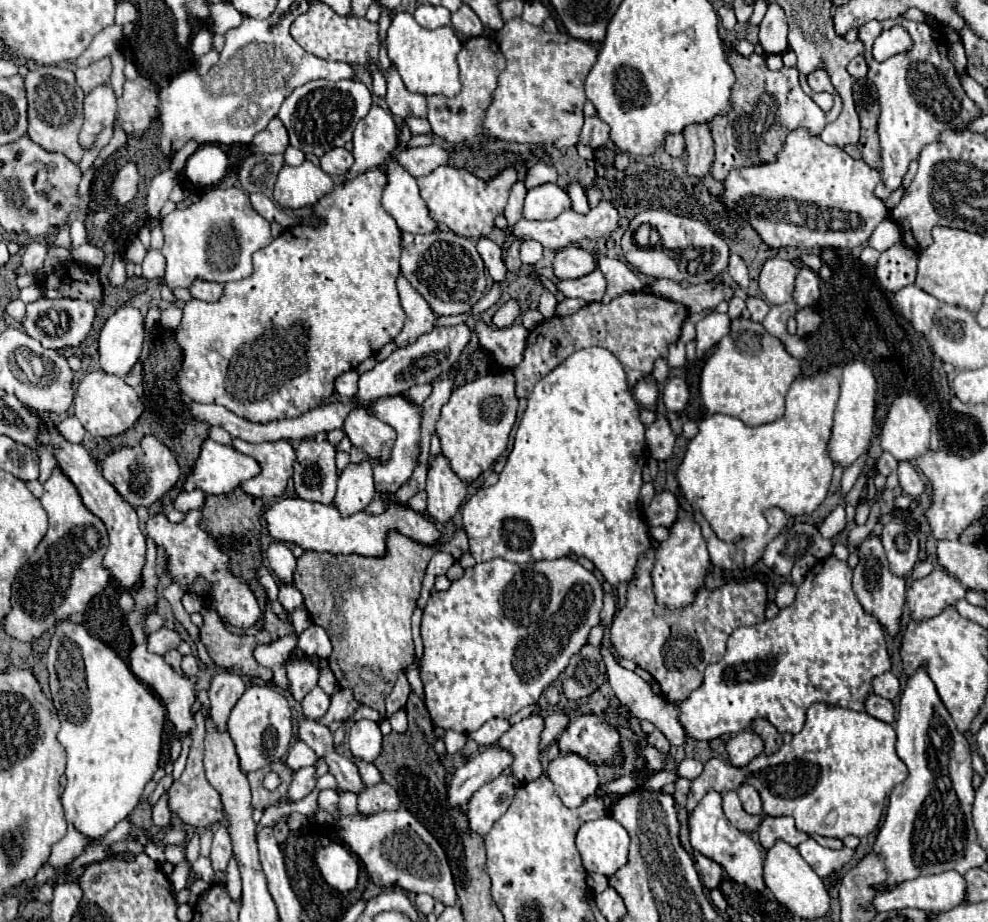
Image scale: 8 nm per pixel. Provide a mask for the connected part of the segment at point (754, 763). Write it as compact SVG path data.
M815 702L807 710L803 730L775 754L759 754L745 768L735 768L721 758L707 760L703 774L691 784L687 810L691 812L709 790L723 794L749 784L759 792L767 816L793 816L797 828L809 836L821 834L843 840L853 834L863 838L879 824L893 786L905 778L907 766L897 758L895 730L891 724L867 712Z

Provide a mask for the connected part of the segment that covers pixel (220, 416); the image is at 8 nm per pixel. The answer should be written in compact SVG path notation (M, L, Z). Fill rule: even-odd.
M333 400L333 402L317 406L317 408L313 408L313 410L305 412L297 418L285 418L285 420L275 420L275 422L267 422L267 424L249 422L249 420L239 418L233 412L229 412L225 406L215 406L215 404L193 402L189 410L197 420L205 420L209 424L223 426L231 436L237 436L241 440L247 440L247 442L277 442L277 440L305 440L305 438L313 438L319 432L329 432L329 430L335 430L335 428L343 428L343 422L345 422L347 414L355 408L365 408L367 414L373 414L373 410L369 410L369 406L349 406L349 400Z

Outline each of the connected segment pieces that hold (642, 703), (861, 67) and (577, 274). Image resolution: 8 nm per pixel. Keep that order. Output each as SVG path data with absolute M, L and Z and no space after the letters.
M601 644L599 650L601 650L603 662L605 662L605 666L607 666L609 684L611 684L611 688L613 688L615 696L619 698L619 702L625 704L625 706L631 710L631 714L635 714L637 718L653 722L655 728L659 728L671 744L677 744L677 746L679 746L679 744L685 744L687 734L685 734L685 728L683 728L681 722L679 722L679 710L677 710L677 706L669 704L661 694L655 694L655 692L651 690L651 686L649 686L641 676L637 676L635 672L629 672L629 670L625 670L623 666L619 666L617 656L613 654L613 648L611 648L611 646Z
M861 54L855 56L855 58L849 62L847 72L849 72L853 78L863 78L863 76L867 74L867 62L865 62L865 58L863 58Z
M567 246L557 252L553 260L553 270L555 276L561 278L583 278L585 274L591 274L595 270L595 258L591 252L577 248L577 246Z

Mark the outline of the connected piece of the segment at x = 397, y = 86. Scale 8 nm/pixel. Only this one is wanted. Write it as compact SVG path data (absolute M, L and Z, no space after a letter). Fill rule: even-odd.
M391 66L387 74L383 74L387 80L387 106L389 110L399 116L399 118L407 118L407 116L425 116L425 96L423 94L413 94L409 90L405 90L405 84L401 82L397 68Z

